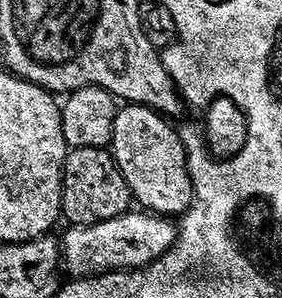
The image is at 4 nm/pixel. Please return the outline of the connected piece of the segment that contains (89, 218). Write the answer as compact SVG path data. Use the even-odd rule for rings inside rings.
M76 146L67 153L62 166L62 212L61 217L71 226L87 226L100 220L112 220L127 213L132 206L132 195L120 168L114 163L114 155L100 146Z

